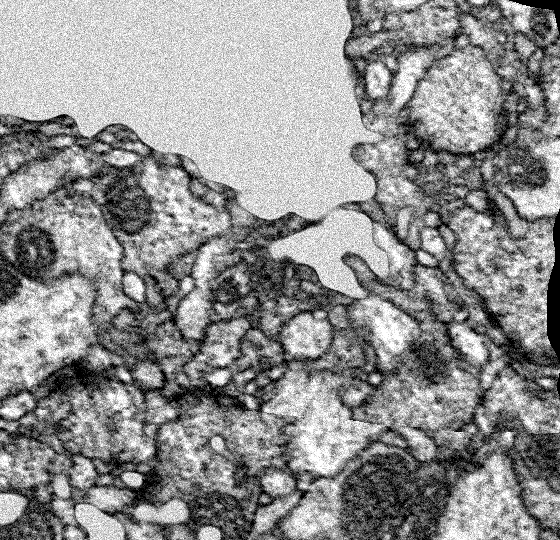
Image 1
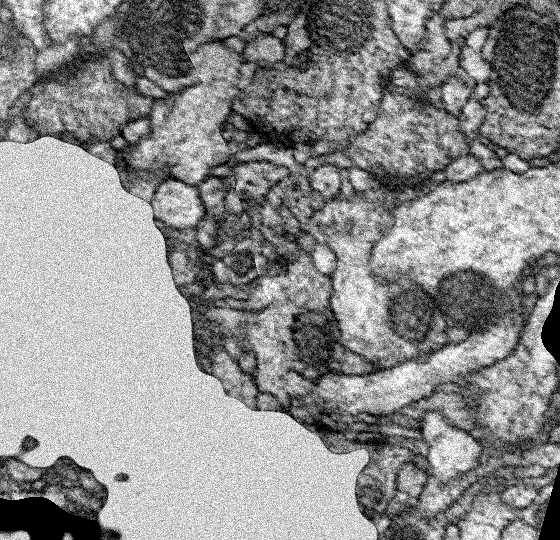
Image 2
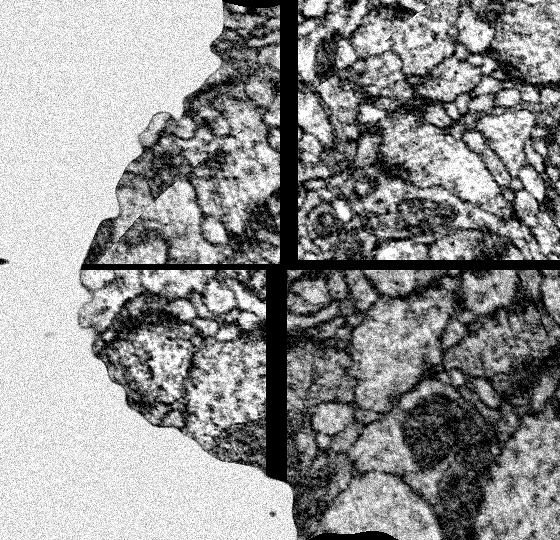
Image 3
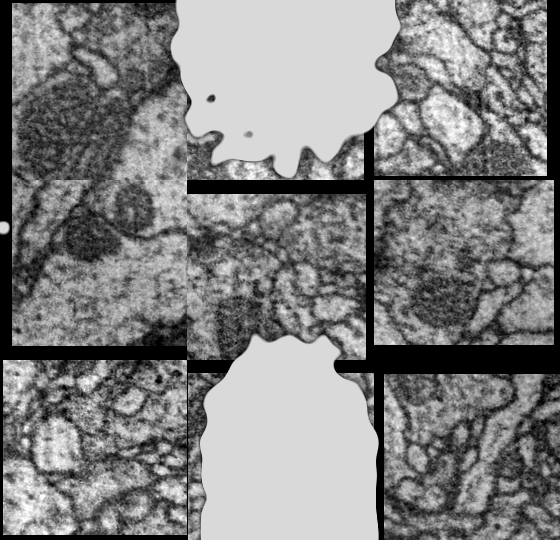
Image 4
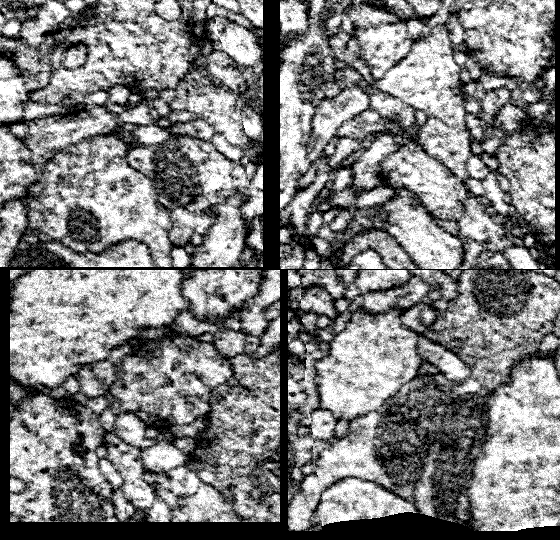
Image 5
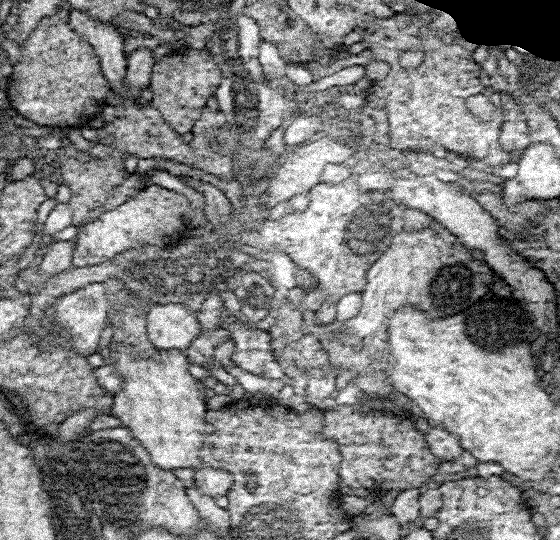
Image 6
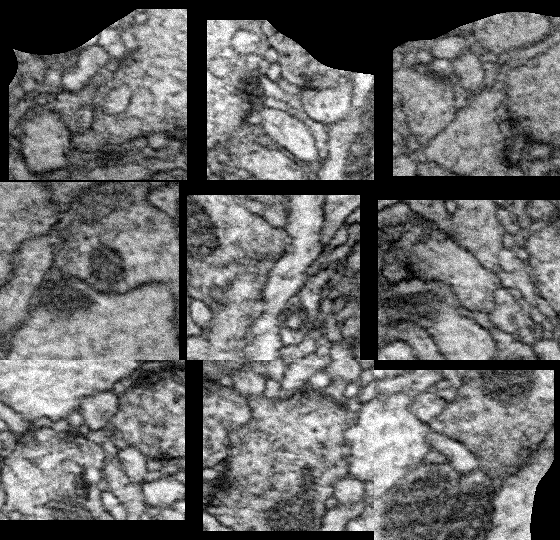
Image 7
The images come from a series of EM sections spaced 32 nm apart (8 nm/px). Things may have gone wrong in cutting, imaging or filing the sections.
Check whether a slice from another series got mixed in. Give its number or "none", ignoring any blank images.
none

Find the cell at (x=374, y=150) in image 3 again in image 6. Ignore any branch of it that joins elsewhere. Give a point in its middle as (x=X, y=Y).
(x=217, y=211)

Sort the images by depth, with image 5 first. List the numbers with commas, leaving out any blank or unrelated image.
5, 7, 4, 1, 6, 2, 3

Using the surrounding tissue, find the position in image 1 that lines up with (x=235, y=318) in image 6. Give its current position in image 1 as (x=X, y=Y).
(x=245, y=315)

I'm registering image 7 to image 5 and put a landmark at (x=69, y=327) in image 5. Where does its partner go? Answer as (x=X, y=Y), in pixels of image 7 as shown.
(x=72, y=360)

